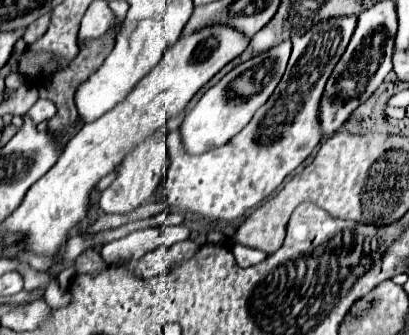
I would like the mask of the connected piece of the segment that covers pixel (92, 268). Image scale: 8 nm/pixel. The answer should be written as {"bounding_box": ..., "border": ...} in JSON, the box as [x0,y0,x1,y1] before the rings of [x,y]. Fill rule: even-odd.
{"bounding_box":[75,250,105,274],"border":[[[85,250],[77,260],[75,260],[75,268],[81,274],[97,274],[97,270],[105,268],[105,262],[101,260],[101,254],[93,252],[93,250]]]}

